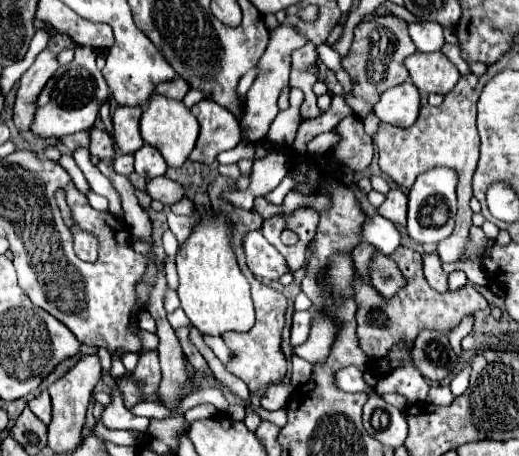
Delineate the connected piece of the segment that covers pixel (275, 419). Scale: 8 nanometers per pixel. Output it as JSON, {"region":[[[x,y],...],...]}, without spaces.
{"region":[[[250,405],[252,407],[252,411],[254,413],[258,413],[260,415],[260,419],[262,421],[270,421],[270,423],[274,423],[274,425],[278,425],[278,427],[284,427],[286,425],[286,411],[284,409],[280,409],[280,411],[266,411],[266,409],[262,409],[260,405]]]}

